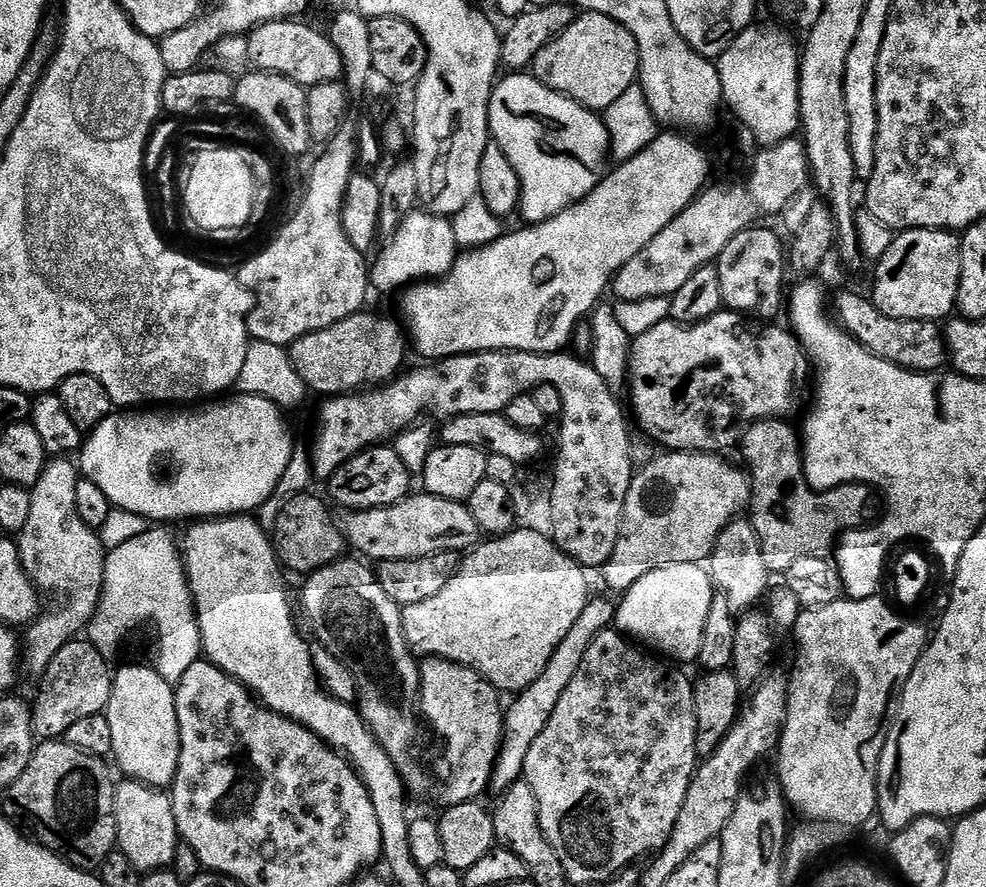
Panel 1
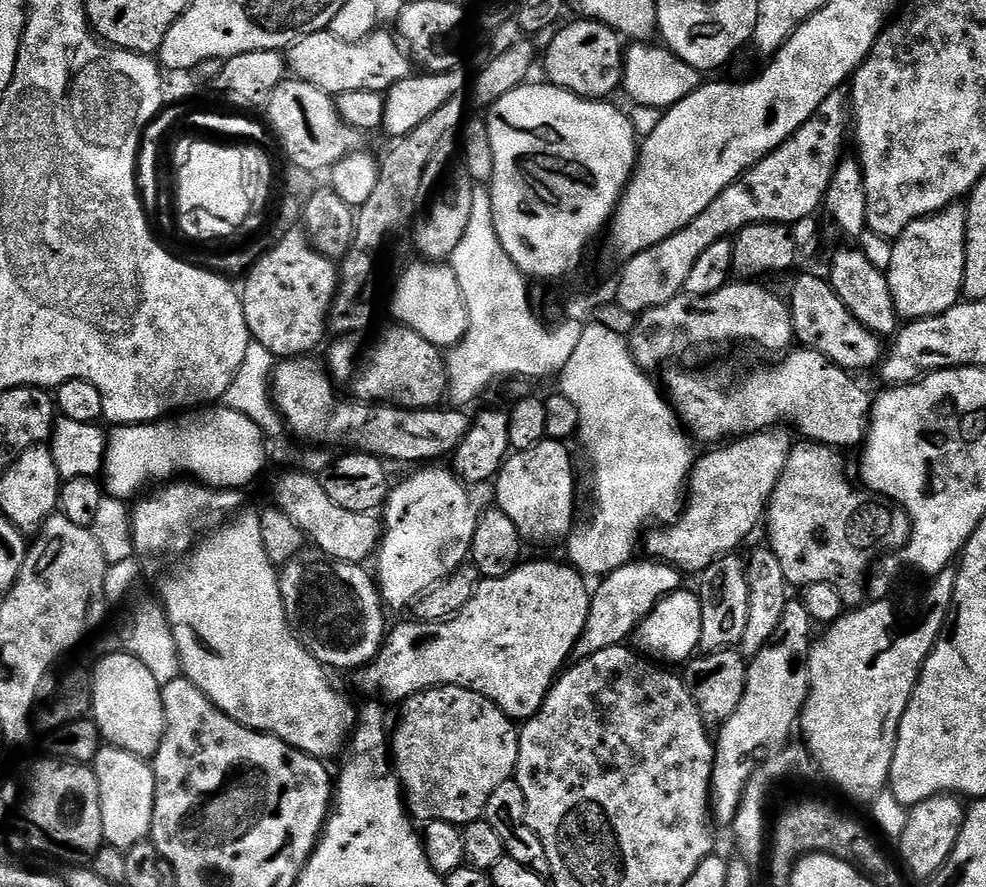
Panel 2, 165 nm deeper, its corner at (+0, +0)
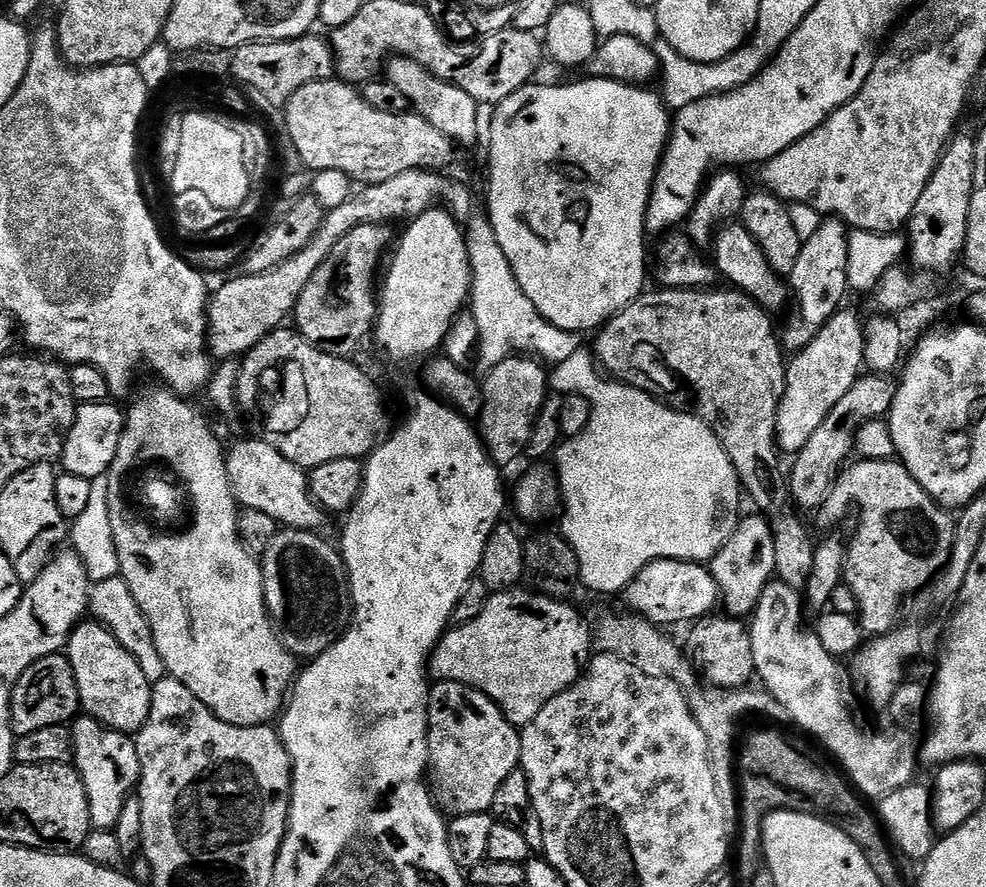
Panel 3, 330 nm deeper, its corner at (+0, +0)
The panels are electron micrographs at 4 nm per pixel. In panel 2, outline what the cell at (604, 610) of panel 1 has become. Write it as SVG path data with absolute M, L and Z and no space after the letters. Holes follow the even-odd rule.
M633 558L629 560L627 564L623 564L621 568L614 570L609 576L603 577L597 583L600 584L597 588L595 585L592 592L592 601L590 602L590 614L586 618L586 626L576 643L575 655L577 657L589 656L606 646L625 643L629 639L627 636L631 632L633 635L637 631L639 624L652 612L656 603L662 597L670 595L681 587L680 576L682 576L682 572L675 564L661 558L645 559L639 560L639 558Z

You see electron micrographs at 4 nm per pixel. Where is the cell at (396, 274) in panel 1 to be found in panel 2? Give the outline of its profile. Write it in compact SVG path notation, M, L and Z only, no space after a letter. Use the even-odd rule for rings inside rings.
M420 258L417 264L409 263L391 289L391 300L392 312L399 323L407 325L444 350L455 346L470 326L470 310L458 274L454 274L452 267L444 262Z

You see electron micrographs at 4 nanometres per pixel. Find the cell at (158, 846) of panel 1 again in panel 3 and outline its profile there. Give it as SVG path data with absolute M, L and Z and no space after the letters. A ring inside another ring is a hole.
M87 714L81 715L71 725L70 731L74 767L86 786L93 829L115 829L118 814L137 791L140 782L140 759L136 741L131 735L116 732L113 728L105 728L99 720L94 720Z

